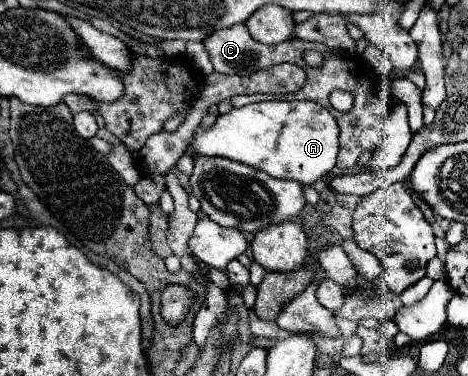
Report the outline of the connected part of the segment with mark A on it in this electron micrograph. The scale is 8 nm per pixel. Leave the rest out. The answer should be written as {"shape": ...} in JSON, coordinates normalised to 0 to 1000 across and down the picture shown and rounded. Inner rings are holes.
{"shape":[[[590,266],[496,287],[487,303],[466,309],[453,340],[423,340],[402,410],[474,415],[564,452],[585,473],[671,489],[718,441],[722,394],[722,330],[692,282],[645,266]]]}

